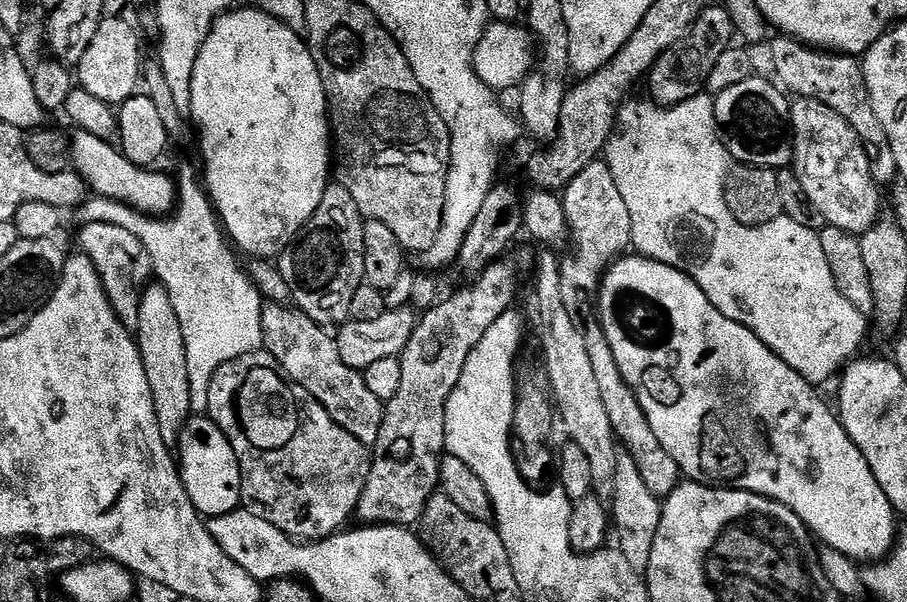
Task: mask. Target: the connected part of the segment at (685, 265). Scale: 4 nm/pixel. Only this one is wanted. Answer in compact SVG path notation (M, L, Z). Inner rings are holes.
M701 94L681 104L675 104L669 109L652 103L651 99L643 99L632 98L620 105L618 130L608 139L602 153L603 159L607 160L610 166L610 174L614 174L614 183L618 185L626 207L630 209L632 248L648 260L657 260L666 266L677 268L679 272L685 272L700 287L702 294L706 294L706 298L710 298L710 302L714 302L714 306L722 310L722 314L726 314L726 318L746 326L746 330L754 330L754 334L758 334L758 338L762 338L762 342L766 342L766 346L770 346L770 350L774 350L774 354L778 354L778 358L782 358L782 362L786 362L790 370L798 370L798 374L802 374L802 378L809 380L812 385L821 386L820 384L826 383L832 375L833 379L859 353L856 351L859 350L860 343L868 332L868 324L864 321L867 320L865 313L854 310L854 306L844 303L842 294L834 282L834 274L830 274L826 254L822 254L819 235L813 229L798 226L798 222L794 222L786 215L774 218L774 222L761 228L748 228L744 224L739 224L734 214L730 214L724 197L724 179L728 176L730 157L720 135L720 128L716 125L716 102L711 95Z

